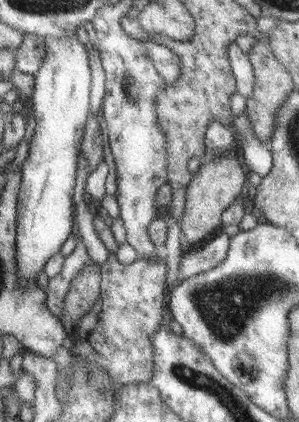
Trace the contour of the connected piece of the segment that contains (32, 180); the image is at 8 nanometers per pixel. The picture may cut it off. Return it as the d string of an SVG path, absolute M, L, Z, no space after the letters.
M76 33L72 36L64 36L64 38L53 39L46 37L44 39L46 46L46 57L43 59L43 64L40 66L38 73L35 75L34 91L32 92L32 110L36 117L35 133L30 141L30 148L28 157L22 166L22 181L20 183L19 192L17 195L17 224L16 224L16 251L17 251L17 274L19 283L21 285L27 285L29 281L36 281L37 275L43 272L43 267L46 265L46 261L50 257L54 257L58 251L61 250L62 245L65 245L68 238L72 238L72 225L74 225L75 219L75 203L73 202L74 188L76 187L76 176L78 176L78 158L79 149L81 149L81 143L85 132L85 123L87 122L90 112L90 66L88 66L88 52L86 48L78 41Z

